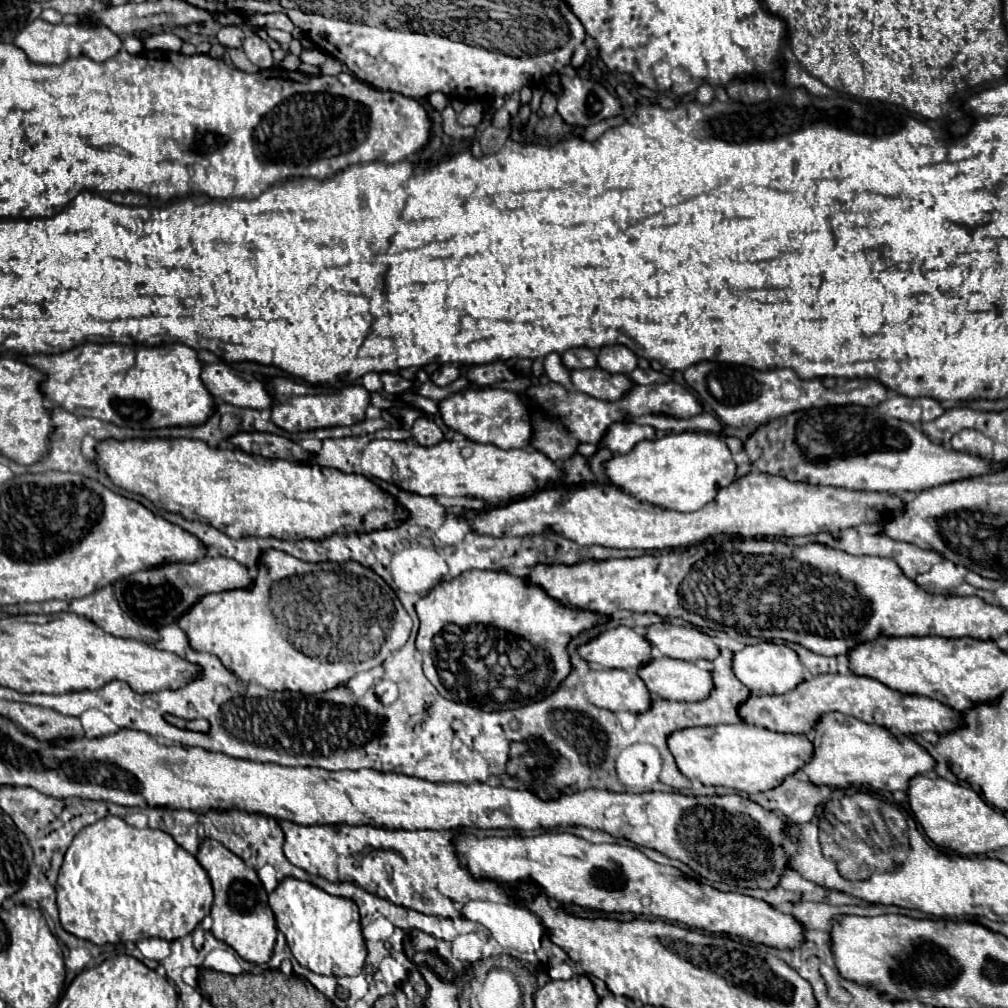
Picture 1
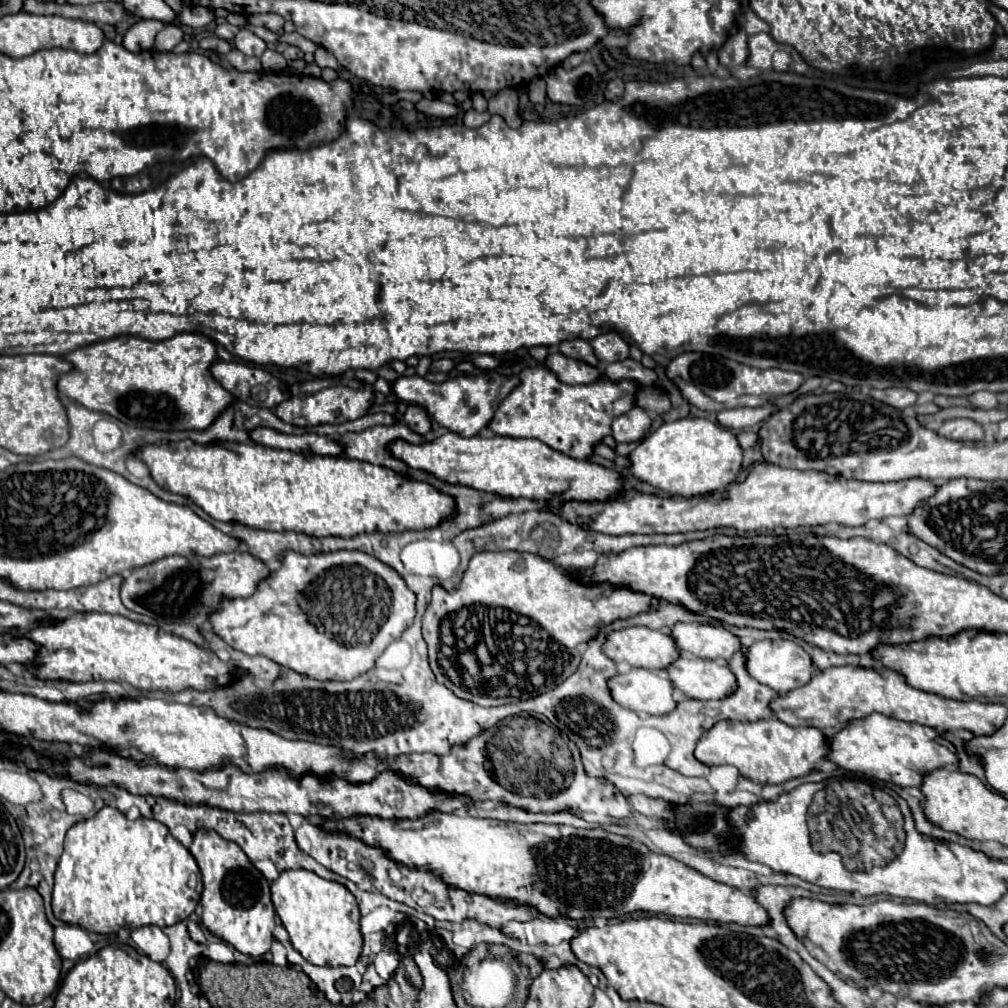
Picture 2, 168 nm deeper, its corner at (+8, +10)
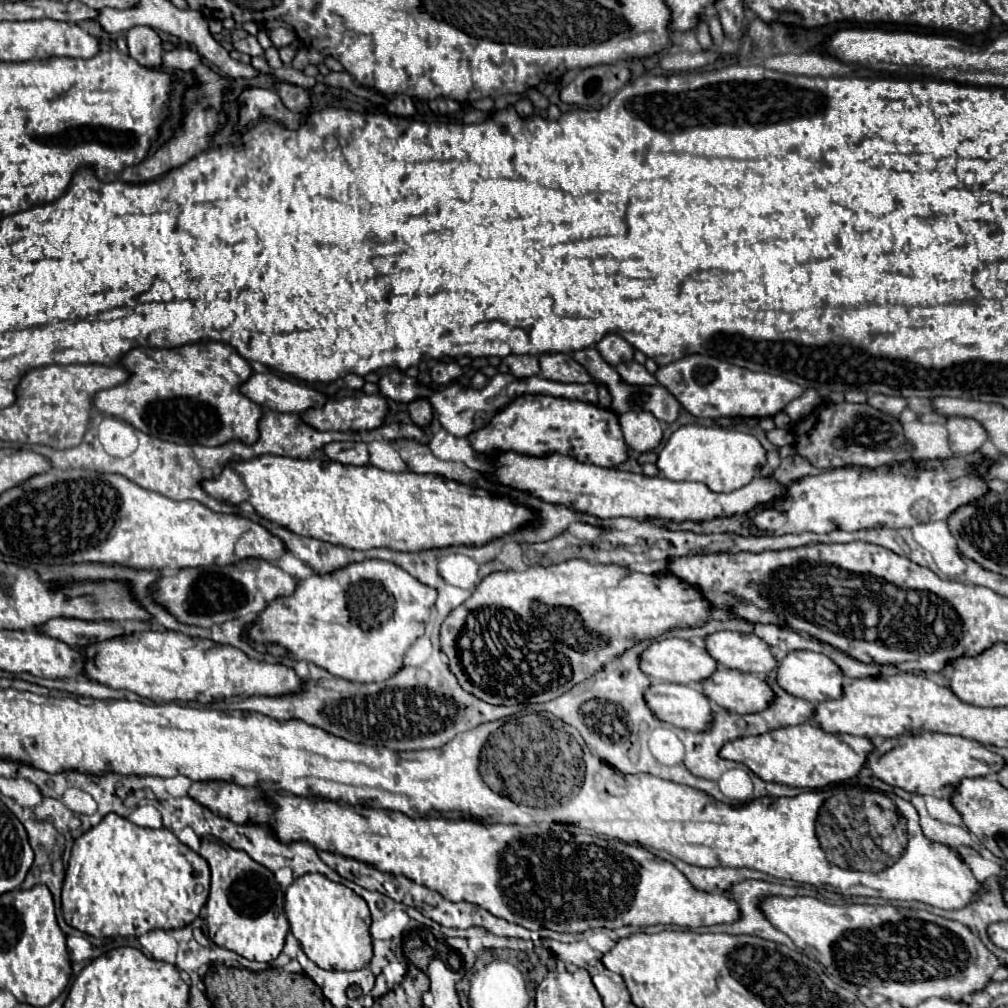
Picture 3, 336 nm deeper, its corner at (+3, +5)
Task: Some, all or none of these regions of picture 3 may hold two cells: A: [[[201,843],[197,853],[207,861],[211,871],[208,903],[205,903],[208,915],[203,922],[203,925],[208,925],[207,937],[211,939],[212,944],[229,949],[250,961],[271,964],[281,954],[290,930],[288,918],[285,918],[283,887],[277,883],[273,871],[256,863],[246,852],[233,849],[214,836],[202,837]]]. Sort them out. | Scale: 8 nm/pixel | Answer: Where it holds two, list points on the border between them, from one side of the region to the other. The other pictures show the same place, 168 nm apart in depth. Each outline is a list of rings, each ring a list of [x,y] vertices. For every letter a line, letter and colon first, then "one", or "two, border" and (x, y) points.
A: one

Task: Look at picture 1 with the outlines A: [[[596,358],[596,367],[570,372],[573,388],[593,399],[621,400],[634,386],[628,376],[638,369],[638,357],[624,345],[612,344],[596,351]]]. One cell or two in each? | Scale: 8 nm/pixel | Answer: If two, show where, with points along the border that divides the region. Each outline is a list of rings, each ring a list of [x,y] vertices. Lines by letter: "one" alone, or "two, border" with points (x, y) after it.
A: two, border (596, 367), (612, 372), (627, 376)

